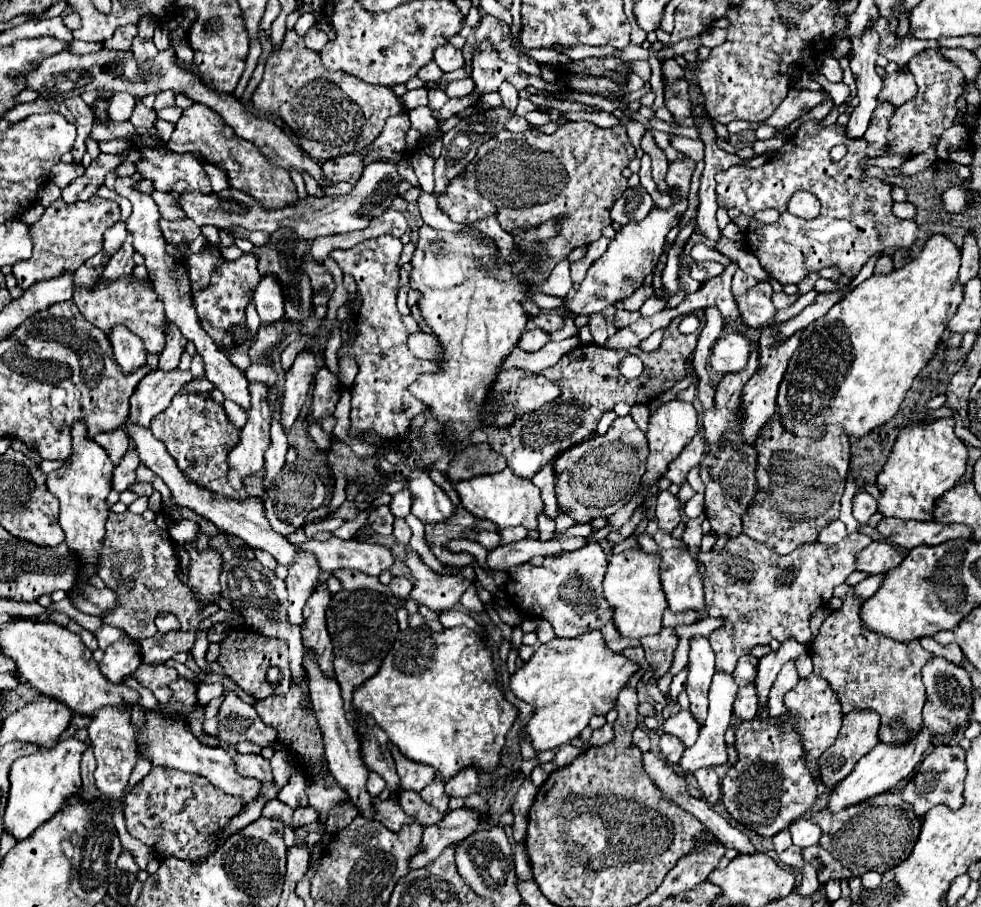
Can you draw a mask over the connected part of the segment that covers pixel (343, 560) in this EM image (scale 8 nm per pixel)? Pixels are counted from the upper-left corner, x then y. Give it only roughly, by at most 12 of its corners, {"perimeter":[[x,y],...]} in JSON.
{"perimeter":[[339,538],[299,548],[315,552],[314,591],[337,568],[379,576],[395,562],[391,548]]}

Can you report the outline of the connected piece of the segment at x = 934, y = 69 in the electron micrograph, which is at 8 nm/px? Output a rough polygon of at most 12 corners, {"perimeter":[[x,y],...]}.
{"perimeter":[[923,50],[917,94],[889,120],[887,154],[913,158],[953,126],[965,76]]}

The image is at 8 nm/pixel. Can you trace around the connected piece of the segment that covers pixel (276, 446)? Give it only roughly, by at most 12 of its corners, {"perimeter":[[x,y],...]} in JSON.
{"perimeter":[[273,412],[265,450],[267,484],[285,464],[287,436]]}

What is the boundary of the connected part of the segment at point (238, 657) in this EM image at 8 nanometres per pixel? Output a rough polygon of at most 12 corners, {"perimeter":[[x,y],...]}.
{"perimeter":[[235,628],[217,662],[255,700],[289,692],[287,644]]}

